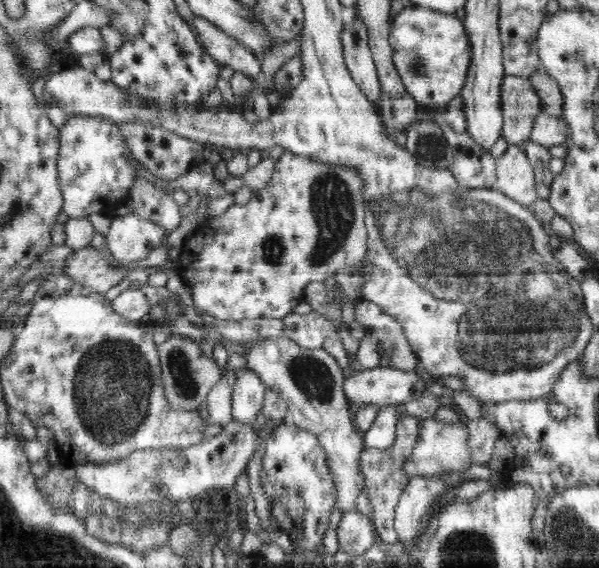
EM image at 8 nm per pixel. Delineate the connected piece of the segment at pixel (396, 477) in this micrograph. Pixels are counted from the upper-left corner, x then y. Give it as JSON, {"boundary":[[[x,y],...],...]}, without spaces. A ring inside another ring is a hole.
{"boundary":[[[402,415],[397,422],[396,441],[385,448],[382,456],[374,456],[374,448],[364,448],[361,452],[360,469],[364,475],[363,494],[369,498],[372,509],[372,522],[375,526],[375,533],[388,544],[396,544],[398,542],[398,533],[394,530],[393,520],[395,519],[396,508],[398,506],[399,496],[407,487],[410,476],[404,474],[402,465],[407,458],[410,458],[415,440],[420,434],[419,419],[416,417]]]}

